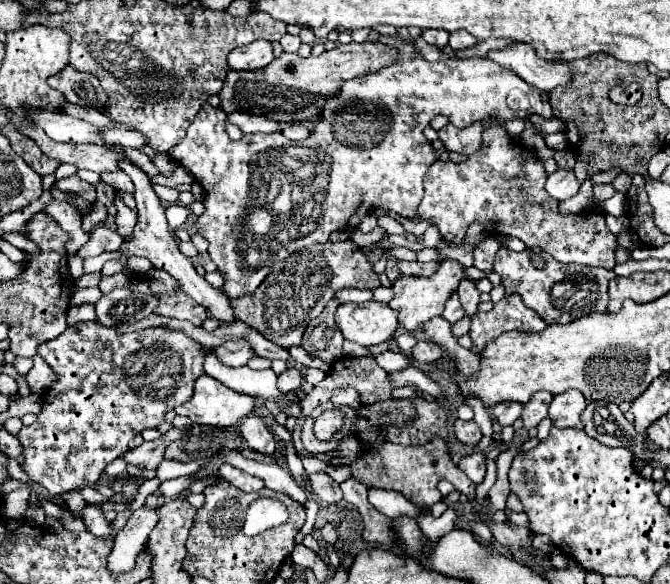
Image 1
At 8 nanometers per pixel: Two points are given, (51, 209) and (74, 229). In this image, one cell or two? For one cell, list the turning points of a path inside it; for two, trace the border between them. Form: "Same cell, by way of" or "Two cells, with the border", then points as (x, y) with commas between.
Same cell, by way of (63, 218)

